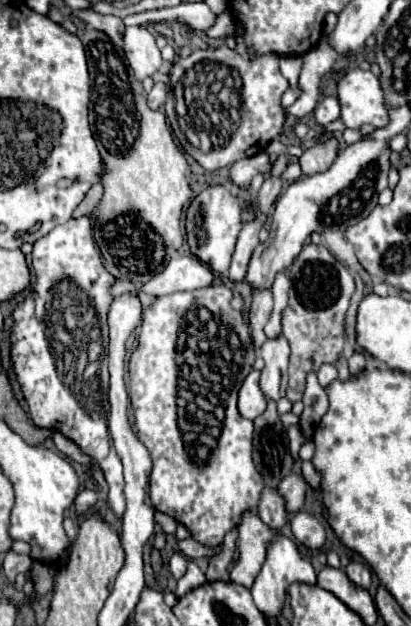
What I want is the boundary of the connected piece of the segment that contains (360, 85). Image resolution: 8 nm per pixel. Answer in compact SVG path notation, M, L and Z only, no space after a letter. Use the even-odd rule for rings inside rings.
M360 68L350 70L342 80L338 80L338 100L342 106L340 118L346 128L360 130L364 124L388 124L384 90L372 72Z

